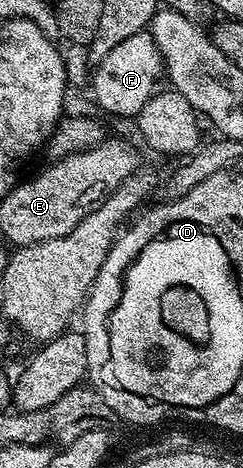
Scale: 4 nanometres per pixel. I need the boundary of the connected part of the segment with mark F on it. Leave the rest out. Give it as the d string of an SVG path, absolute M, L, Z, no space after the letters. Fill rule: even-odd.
M143 31L112 47L112 51L108 51L108 55L97 62L92 73L92 97L101 112L103 109L118 117L133 118L144 107L144 103L148 103L148 99L162 92L167 81L166 64L162 62L156 39L149 31Z

